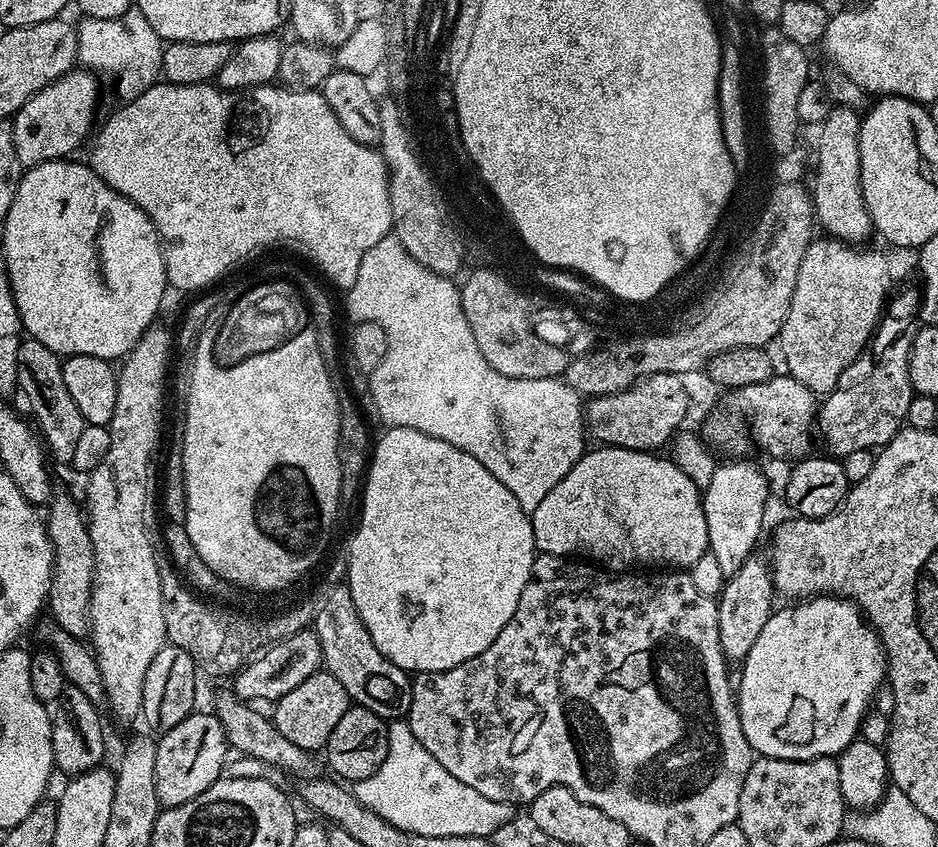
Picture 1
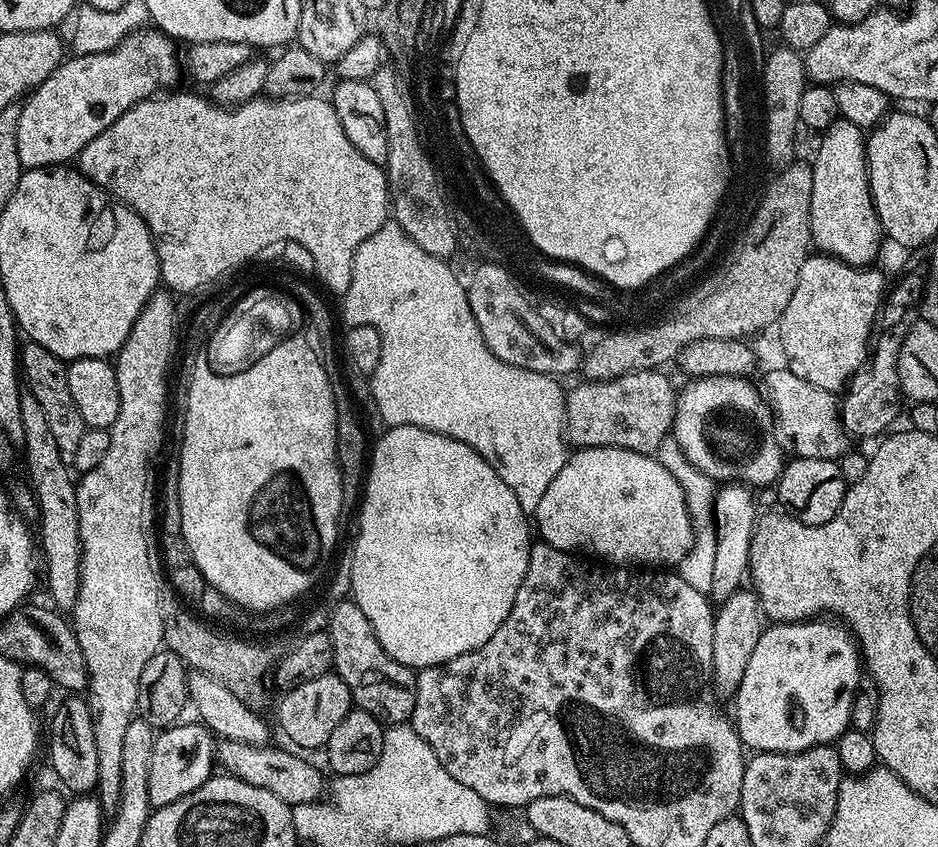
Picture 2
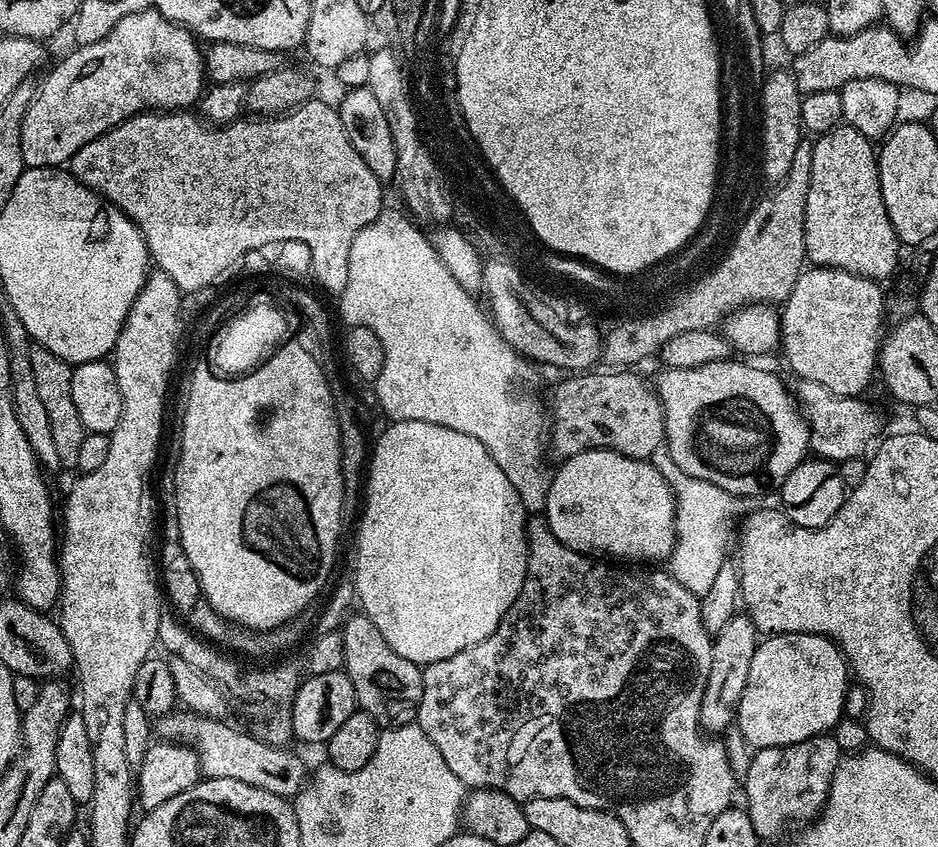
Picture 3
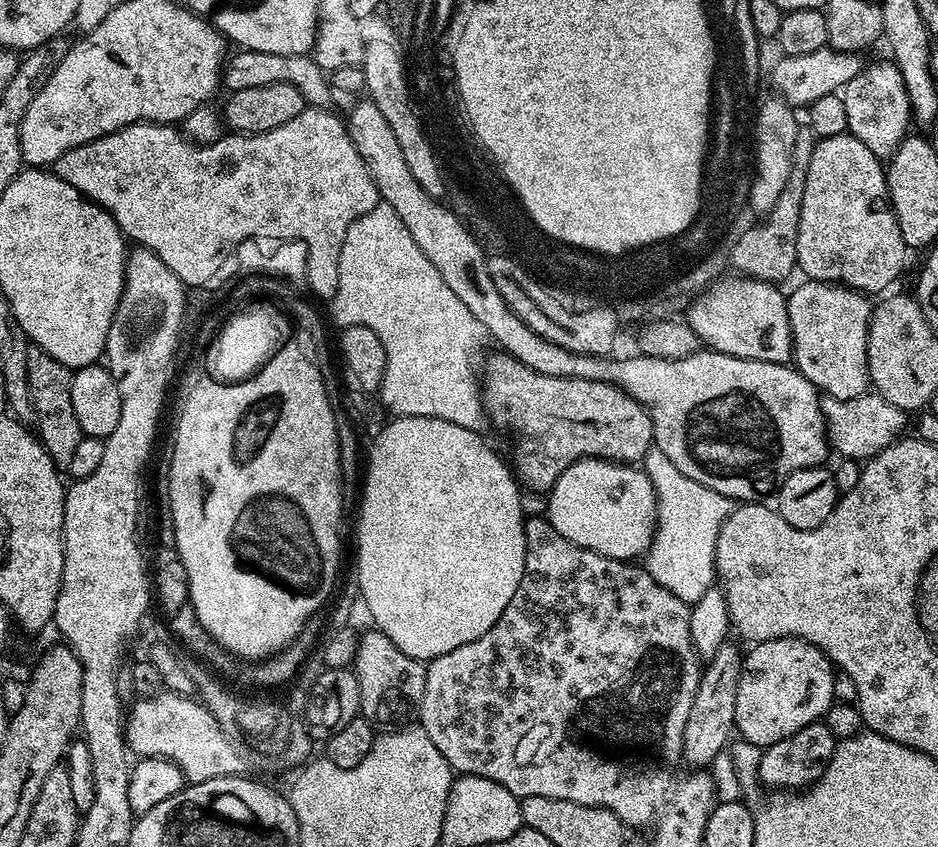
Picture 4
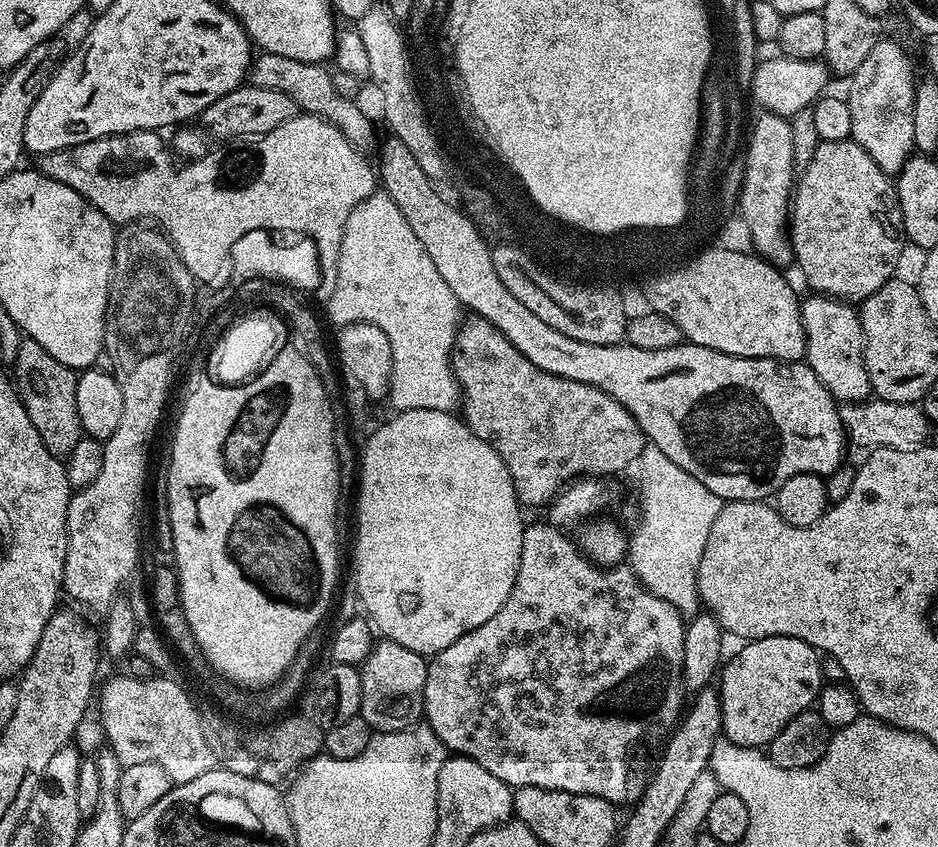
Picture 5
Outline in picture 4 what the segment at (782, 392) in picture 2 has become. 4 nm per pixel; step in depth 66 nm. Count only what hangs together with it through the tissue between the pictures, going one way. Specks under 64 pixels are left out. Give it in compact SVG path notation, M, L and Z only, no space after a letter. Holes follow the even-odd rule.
M869 390L858 398L839 400L833 396L824 396L820 405L824 411L824 424L828 427L828 443L841 453L841 457L867 462L877 456L886 446L901 435L904 427L909 427L909 413L898 406L886 402L875 391Z

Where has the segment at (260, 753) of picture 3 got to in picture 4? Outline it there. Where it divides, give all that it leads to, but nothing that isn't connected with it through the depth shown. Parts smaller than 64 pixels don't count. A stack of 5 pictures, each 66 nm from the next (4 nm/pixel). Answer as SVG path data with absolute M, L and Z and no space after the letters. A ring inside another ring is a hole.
M161 690L155 696L137 699L127 709L124 739L137 757L161 756L173 760L182 770L188 784L210 782L219 776L247 773L248 756L220 727L216 715L209 712L199 699L179 696L177 692Z

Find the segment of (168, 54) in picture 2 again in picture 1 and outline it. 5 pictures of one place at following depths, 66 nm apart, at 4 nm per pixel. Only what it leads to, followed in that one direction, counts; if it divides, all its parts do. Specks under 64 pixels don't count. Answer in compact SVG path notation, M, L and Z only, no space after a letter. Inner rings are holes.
M73 70L38 90L38 94L34 94L26 106L17 110L12 120L14 150L25 169L42 162L62 160L75 153L72 151L87 138L96 120L96 103L100 100L99 83L101 81L87 70Z

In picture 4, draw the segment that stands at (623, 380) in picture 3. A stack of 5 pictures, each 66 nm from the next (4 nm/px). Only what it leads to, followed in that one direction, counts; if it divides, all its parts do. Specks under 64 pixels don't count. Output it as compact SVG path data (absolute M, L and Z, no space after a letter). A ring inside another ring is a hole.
M496 350L486 360L482 364L484 410L489 421L496 420L498 427L509 428L516 435L511 463L519 483L525 489L547 494L551 492L556 479L570 466L574 466L574 462L591 458L635 465L643 461L644 455L653 448L650 414L631 394L624 392L616 384L610 384L606 380L538 374L503 350Z

